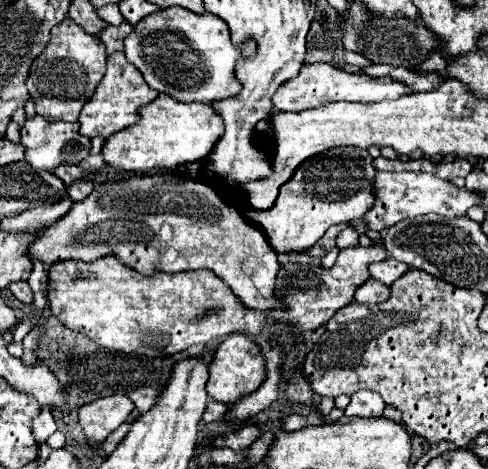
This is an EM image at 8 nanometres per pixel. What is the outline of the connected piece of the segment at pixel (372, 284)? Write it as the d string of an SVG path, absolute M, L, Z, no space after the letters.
M368 279L358 291L356 291L356 301L370 305L370 303L382 303L390 297L390 287L376 281L376 279Z

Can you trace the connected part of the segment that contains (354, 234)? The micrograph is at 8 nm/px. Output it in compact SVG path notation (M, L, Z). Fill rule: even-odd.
M344 229L340 235L338 235L338 239L336 239L336 247L338 249L346 249L346 247L350 247L350 245L356 245L358 243L358 231L354 231L354 229Z

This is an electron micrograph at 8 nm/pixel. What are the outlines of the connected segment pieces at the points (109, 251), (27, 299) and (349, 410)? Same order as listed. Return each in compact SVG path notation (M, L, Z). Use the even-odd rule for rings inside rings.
M156 173L156 175L134 175L118 181L98 183L94 191L80 203L74 203L68 215L50 225L32 245L32 259L40 259L46 267L56 261L76 259L76 261L96 261L106 255L116 255L124 265L136 269L138 273L150 275L154 271L196 271L210 269L222 281L230 285L234 295L244 303L244 307L254 311L272 311L284 309L282 301L274 295L276 275L280 263L276 259L276 251L270 243L264 243L264 235L260 229L244 221L234 205L216 195L216 189L202 179L188 179L176 173ZM162 225L172 229L170 241L160 237Z
M26 281L12 283L8 289L12 291L12 295L14 295L18 301L22 301L22 303L26 303L26 305L32 305L32 289L30 289L30 285L28 285Z
M356 391L350 397L350 405L344 409L346 417L382 417L386 403L380 393Z

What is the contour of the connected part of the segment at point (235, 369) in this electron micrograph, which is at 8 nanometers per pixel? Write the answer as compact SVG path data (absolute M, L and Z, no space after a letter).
M230 335L216 349L214 361L210 363L210 379L206 383L206 391L214 401L230 405L240 395L256 391L264 379L266 379L266 359L260 347L248 335Z

